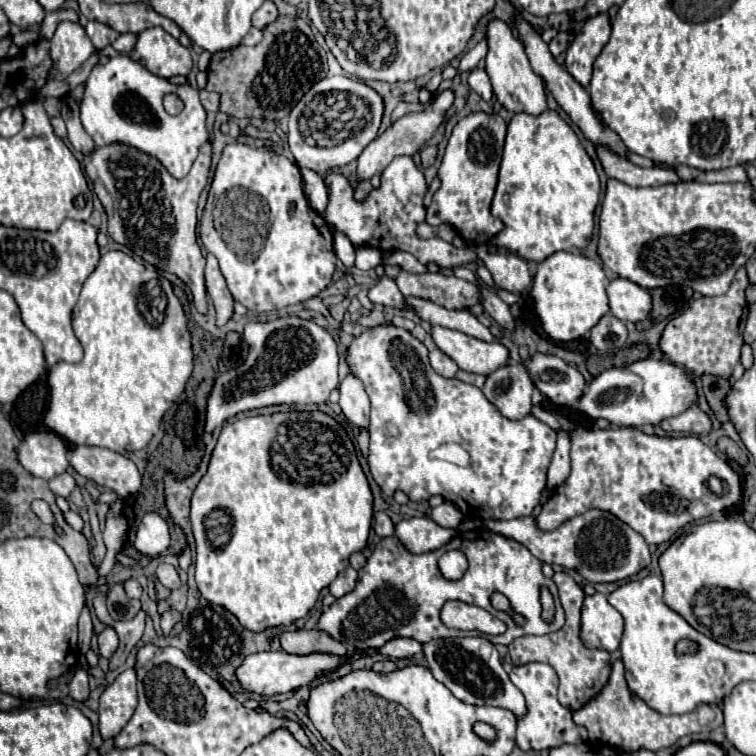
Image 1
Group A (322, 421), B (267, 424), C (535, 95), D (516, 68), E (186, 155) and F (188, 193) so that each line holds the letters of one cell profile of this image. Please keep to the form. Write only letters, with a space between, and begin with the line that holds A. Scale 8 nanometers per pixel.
A B
C D
E
F

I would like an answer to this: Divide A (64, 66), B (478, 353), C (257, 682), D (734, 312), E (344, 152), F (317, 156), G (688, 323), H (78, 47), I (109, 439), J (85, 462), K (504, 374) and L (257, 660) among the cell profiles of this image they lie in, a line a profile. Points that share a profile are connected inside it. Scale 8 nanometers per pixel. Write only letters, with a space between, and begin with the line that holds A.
A H
B
C L
D G
E F
I
J
K

